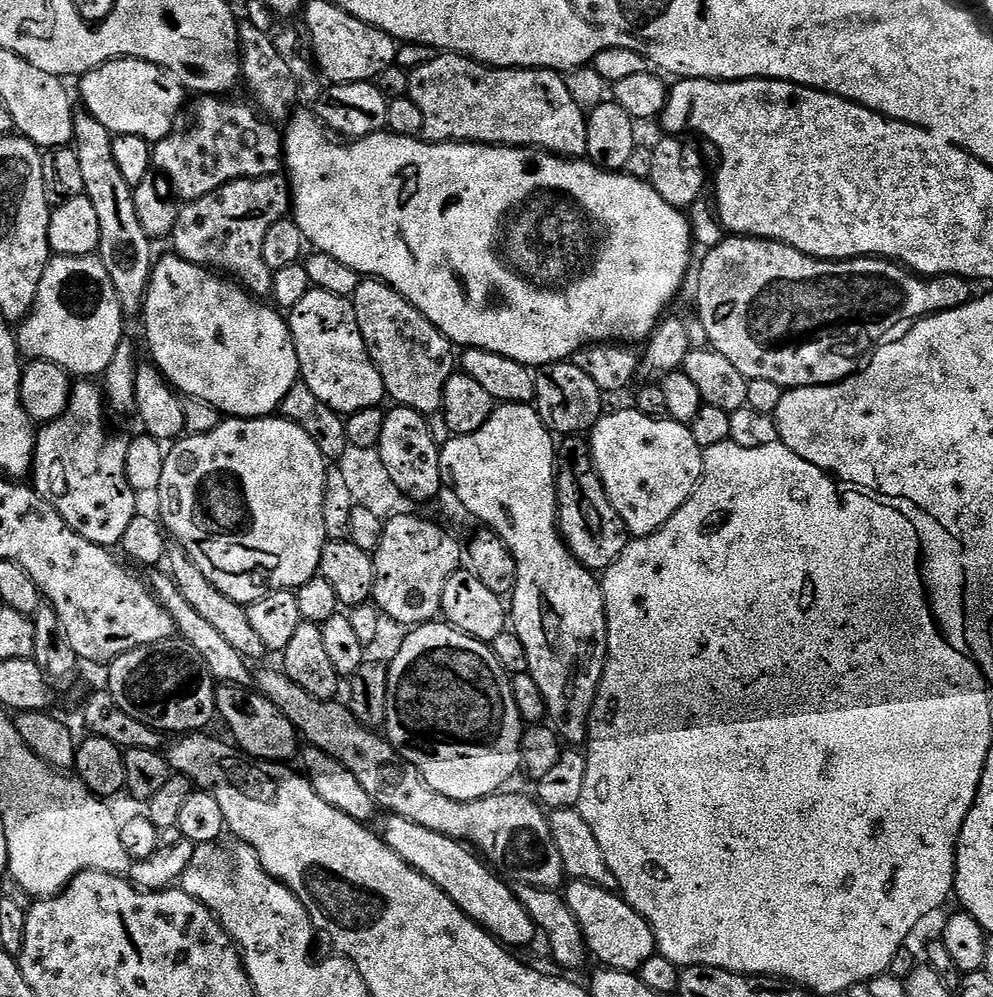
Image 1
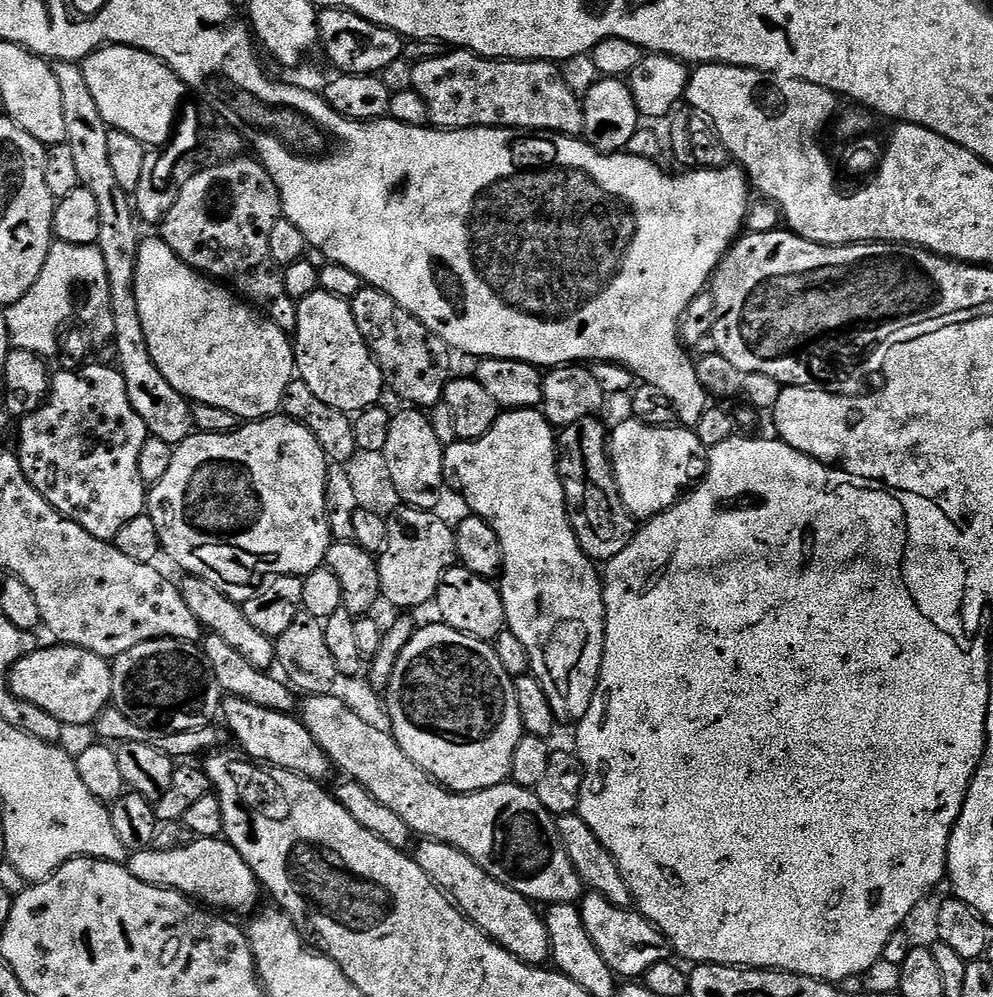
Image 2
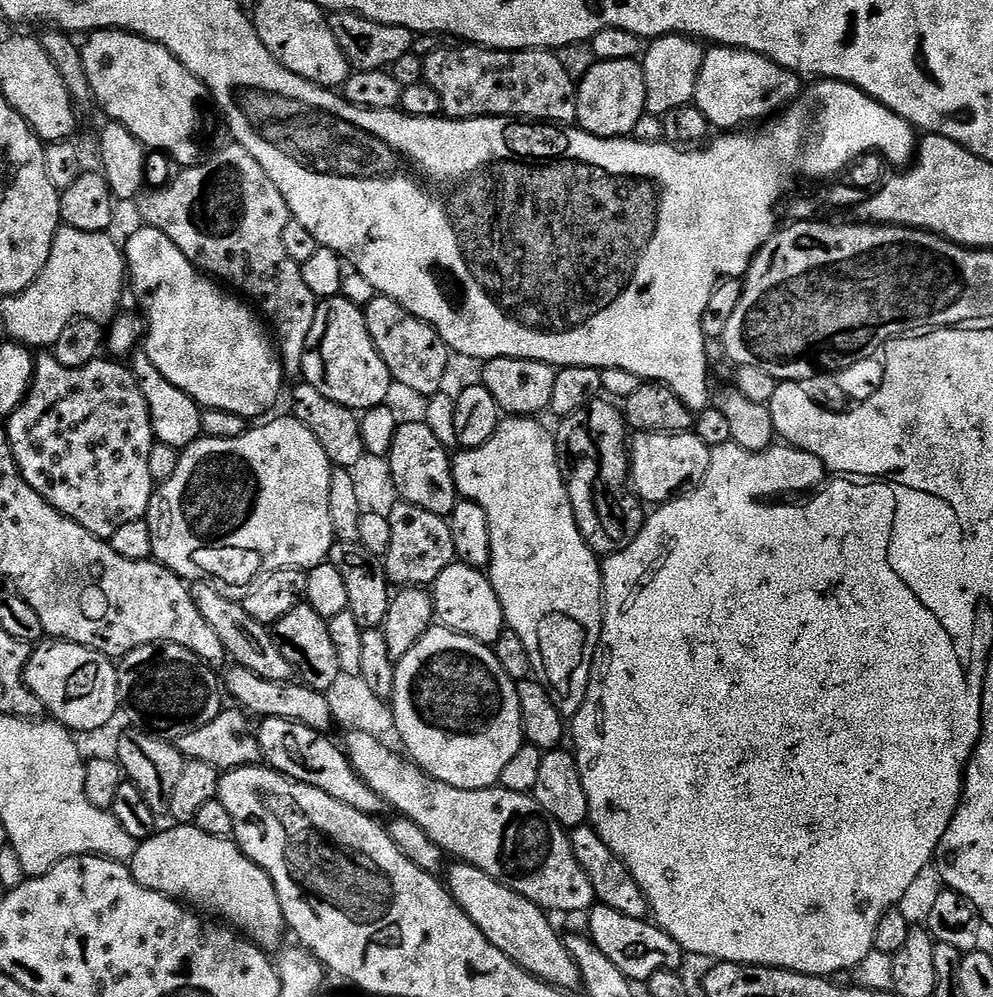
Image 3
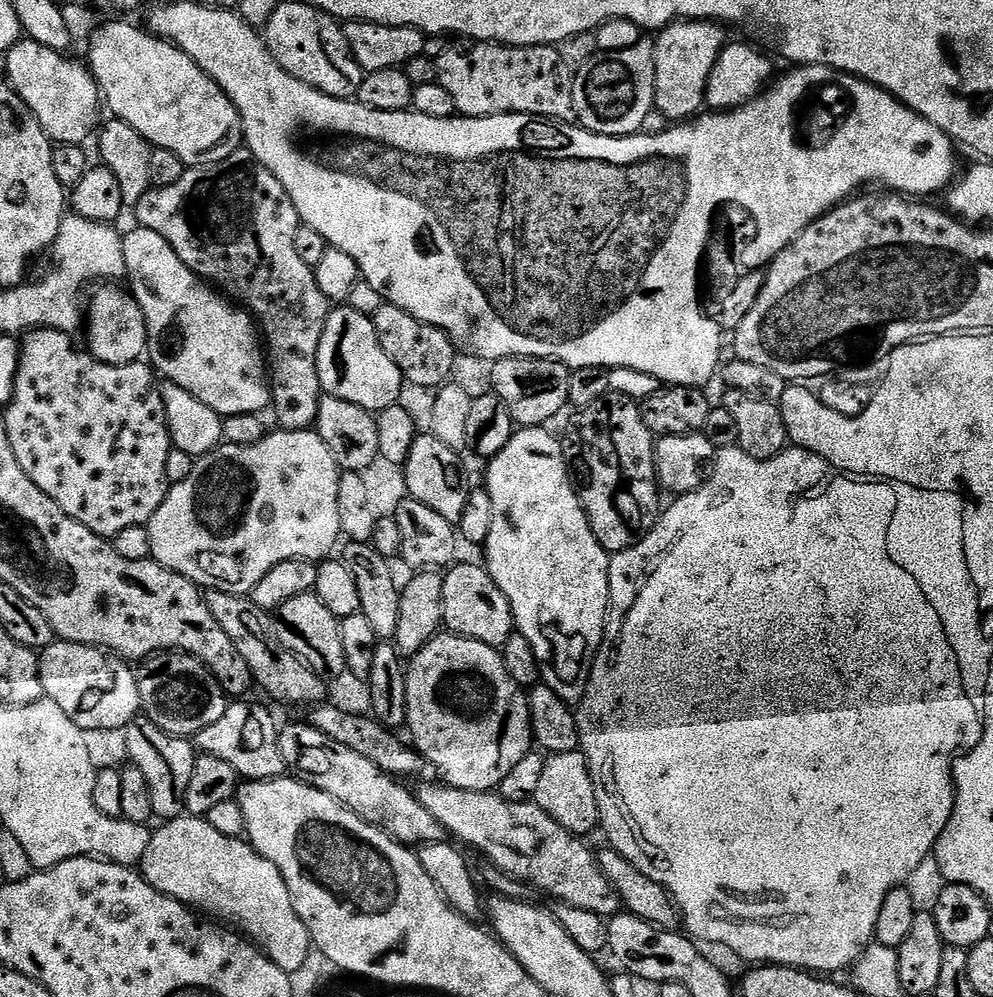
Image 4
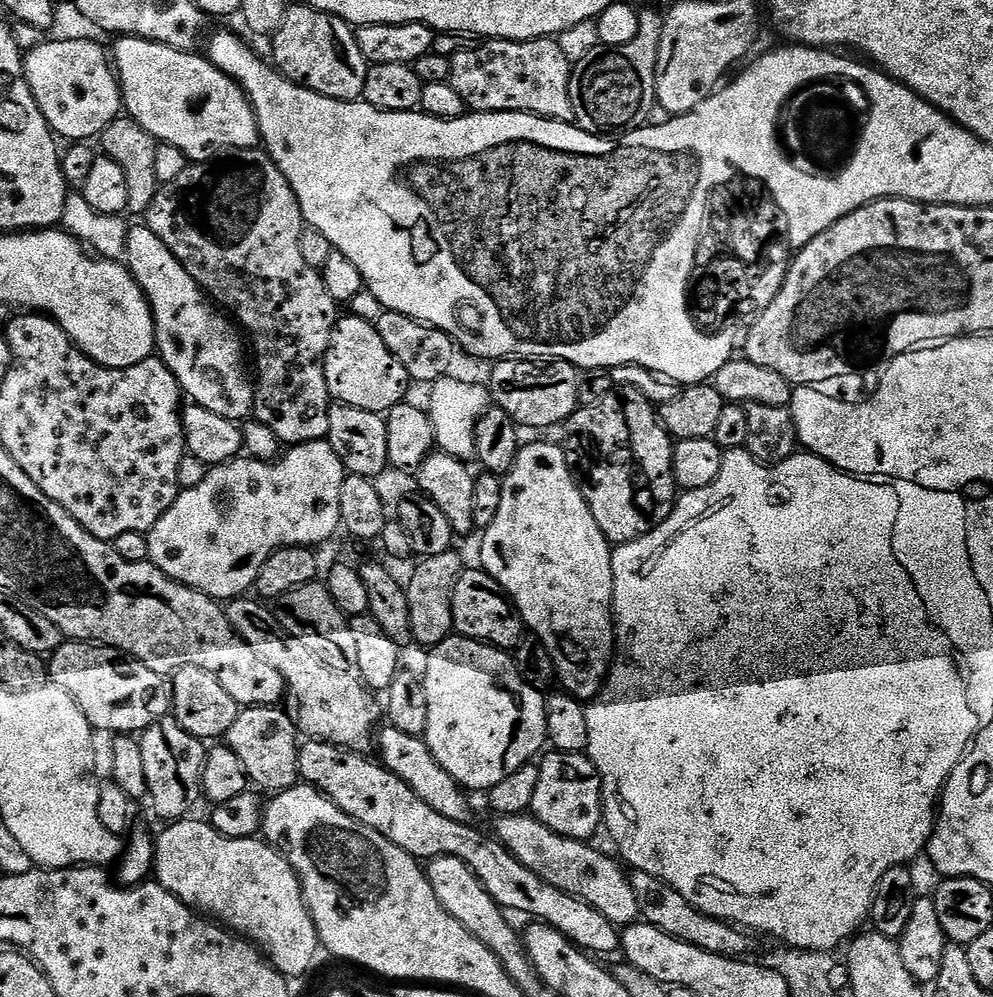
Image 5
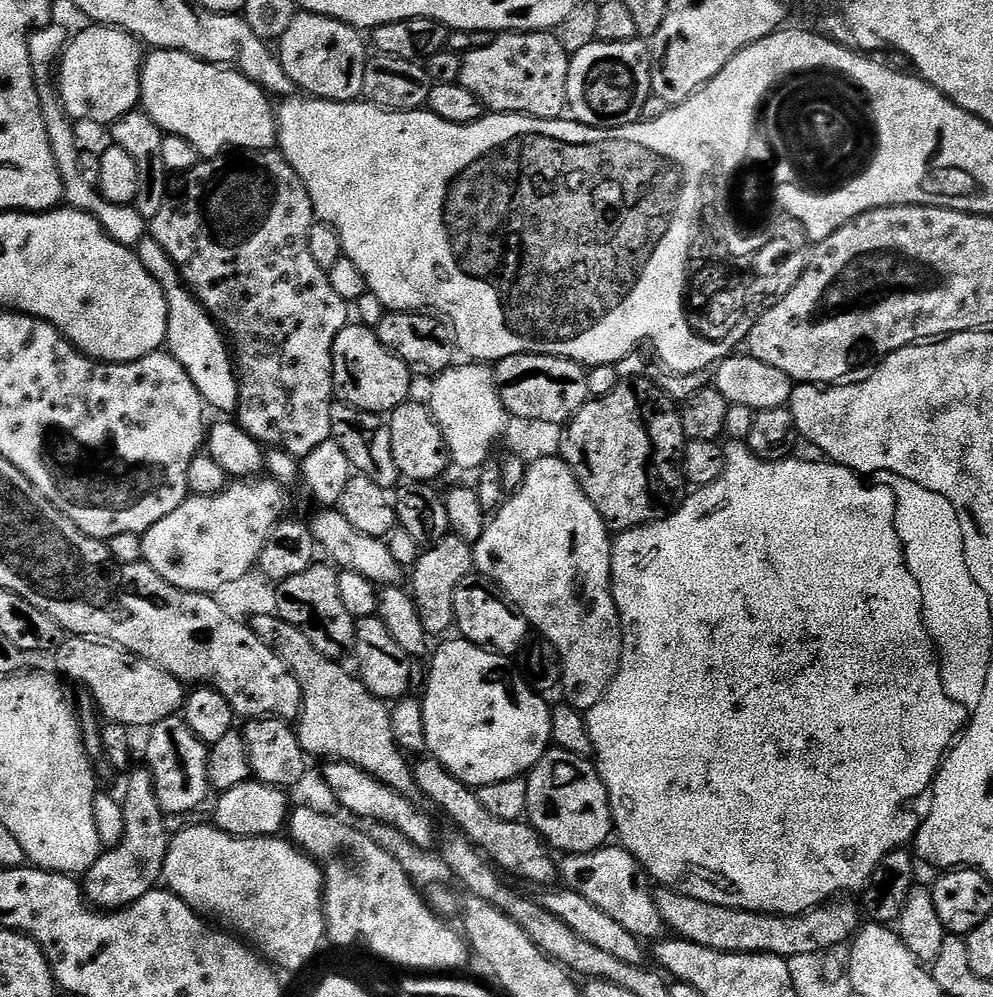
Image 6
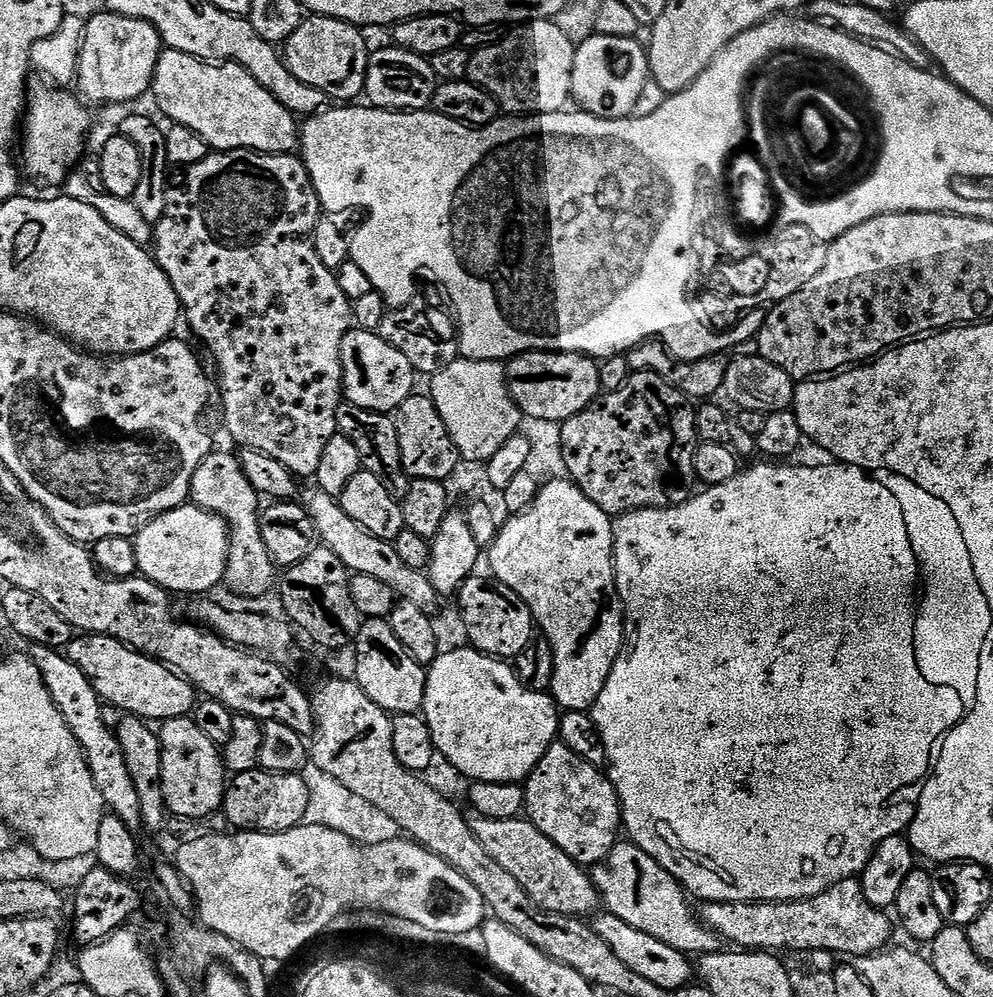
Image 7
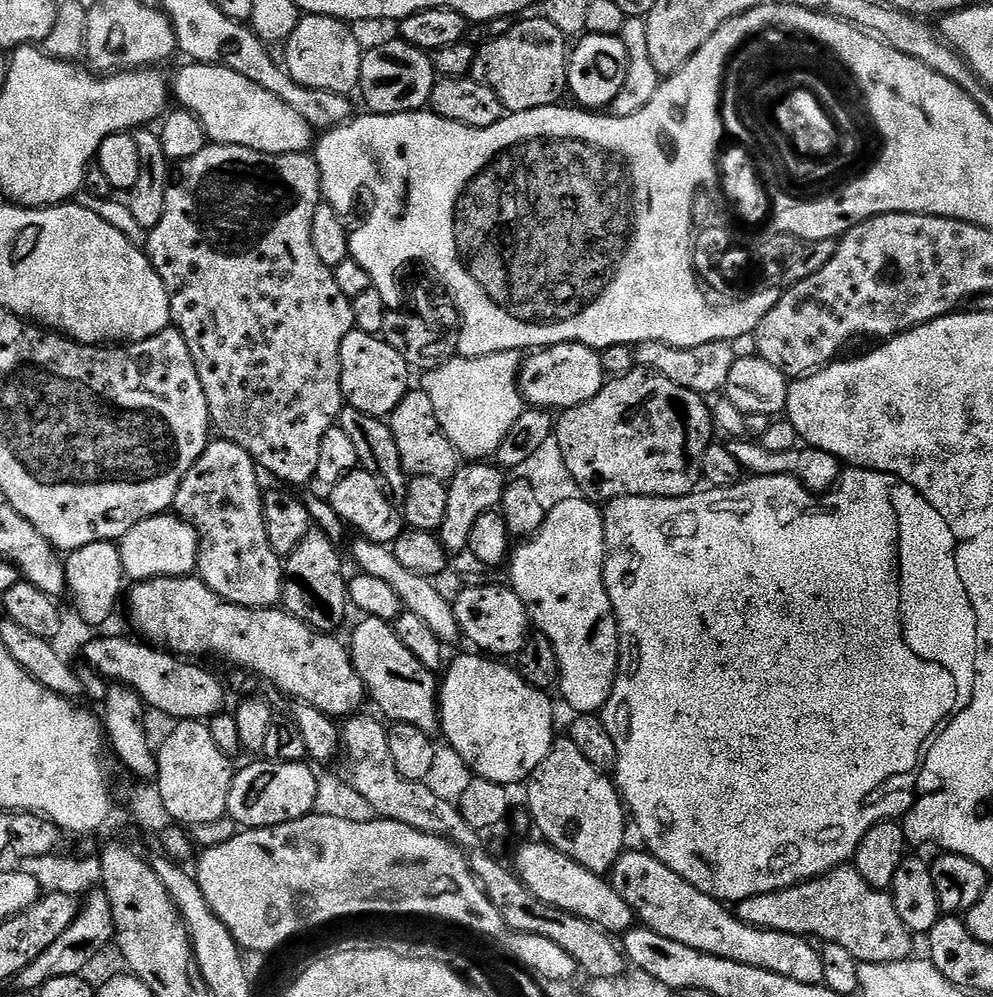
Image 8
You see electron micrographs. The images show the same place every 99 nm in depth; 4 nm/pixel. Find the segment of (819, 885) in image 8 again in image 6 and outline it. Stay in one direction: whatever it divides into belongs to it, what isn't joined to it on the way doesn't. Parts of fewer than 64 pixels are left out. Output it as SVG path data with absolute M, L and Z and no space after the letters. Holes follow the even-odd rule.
M673 888L655 889L658 914L662 914L665 929L672 928L677 937L710 950L730 954L770 954L789 958L792 955L824 954L827 948L847 945L858 931L856 912L848 904L828 902L801 916L768 916L765 912L747 912L726 906L714 906L714 902L702 902Z

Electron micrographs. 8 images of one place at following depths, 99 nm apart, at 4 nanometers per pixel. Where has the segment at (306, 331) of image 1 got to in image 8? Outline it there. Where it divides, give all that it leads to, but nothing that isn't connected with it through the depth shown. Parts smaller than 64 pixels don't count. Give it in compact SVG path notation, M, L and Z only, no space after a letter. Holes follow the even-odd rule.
M359 330L346 334L340 351L340 377L347 407L357 408L371 416L391 417L398 402L402 402L404 395L410 391L408 372L408 361L380 336L371 336Z

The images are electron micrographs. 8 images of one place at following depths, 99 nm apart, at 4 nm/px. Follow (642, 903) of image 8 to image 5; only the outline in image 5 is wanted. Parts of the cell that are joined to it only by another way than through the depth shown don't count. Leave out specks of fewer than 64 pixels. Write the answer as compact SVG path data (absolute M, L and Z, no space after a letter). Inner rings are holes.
M531 814L502 816L495 822L496 839L506 850L510 850L512 857L522 862L522 866L534 870L538 878L594 906L594 910L598 910L598 914L606 914L612 924L627 926L637 923L640 916L638 898L634 898L634 890L628 881L629 873L615 859L612 861L610 857L603 856L598 849L591 848L591 843L559 836Z

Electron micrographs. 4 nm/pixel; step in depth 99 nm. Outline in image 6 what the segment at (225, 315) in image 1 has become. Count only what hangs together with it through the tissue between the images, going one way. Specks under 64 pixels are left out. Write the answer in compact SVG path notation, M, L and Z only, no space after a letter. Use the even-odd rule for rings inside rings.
M145 238L138 245L138 255L142 266L151 274L158 283L164 285L168 297L168 339L167 351L186 370L190 382L202 394L205 405L209 409L217 408L220 414L235 413L238 406L238 390L240 383L236 381L236 366L230 351L229 341L216 325L216 321L196 300L195 296L181 283L180 273L172 264L162 246L151 238Z

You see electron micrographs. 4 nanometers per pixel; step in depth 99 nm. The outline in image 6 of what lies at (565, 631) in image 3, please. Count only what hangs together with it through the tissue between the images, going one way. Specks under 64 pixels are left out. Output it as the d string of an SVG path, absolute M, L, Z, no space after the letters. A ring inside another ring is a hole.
M559 455L544 457L527 465L524 481L520 489L511 493L503 501L494 515L485 523L482 538L474 545L474 568L479 575L492 580L518 606L520 613L528 619L529 625L541 632L543 639L550 645L556 660L559 663L559 683L564 688L563 699L579 712L587 714L590 709L604 696L609 684L616 676L620 666L620 616L616 613L616 603L612 597L612 546L614 540L610 530L604 525L604 519L594 510L590 498L581 490L580 483L570 470L570 466Z

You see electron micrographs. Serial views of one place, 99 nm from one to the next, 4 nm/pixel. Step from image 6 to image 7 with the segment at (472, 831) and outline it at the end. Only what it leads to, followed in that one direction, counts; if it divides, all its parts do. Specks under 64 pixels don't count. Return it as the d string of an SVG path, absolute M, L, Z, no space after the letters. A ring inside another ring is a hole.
M473 815L468 825L470 830L474 830L474 838L482 842L486 854L490 854L490 858L494 858L506 874L512 875L542 910L577 918L588 918L601 911L600 892L594 886L591 875L577 860L570 858L570 854L554 846L554 842L550 842L550 838L546 838L546 834L542 834L542 830L538 830L531 820Z

